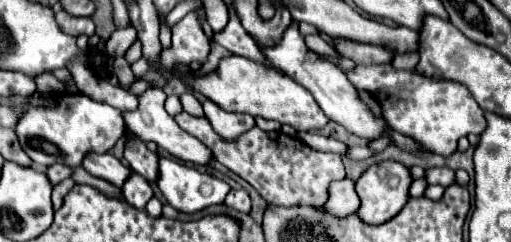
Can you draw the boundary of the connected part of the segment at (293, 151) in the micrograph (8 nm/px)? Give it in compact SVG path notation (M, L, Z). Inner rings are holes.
M181 112L179 116L175 116L175 120L185 132L203 142L213 152L217 162L247 180L271 204L321 206L327 200L329 184L345 178L345 168L339 154L317 152L303 144L299 138L285 136L283 132L263 132L255 126L251 128L251 132L245 132L239 140L235 140L235 144L223 144L223 140L219 140L219 136L211 132L211 124L207 124L205 118Z

